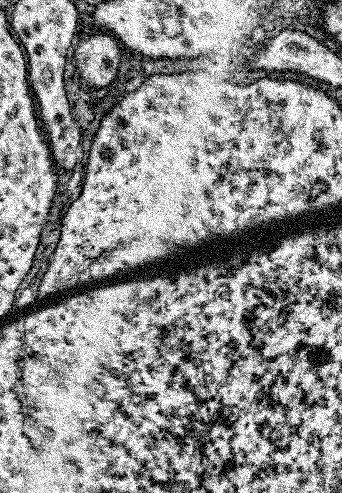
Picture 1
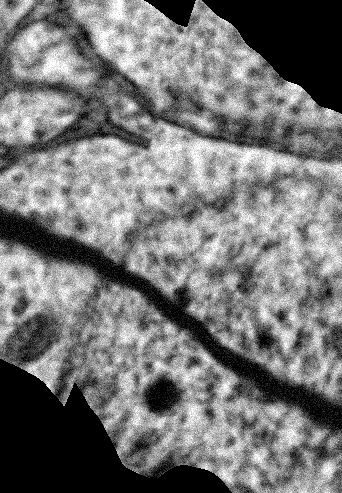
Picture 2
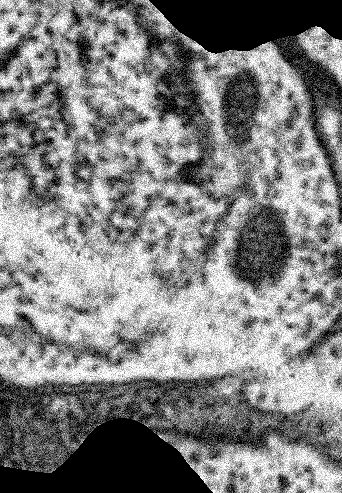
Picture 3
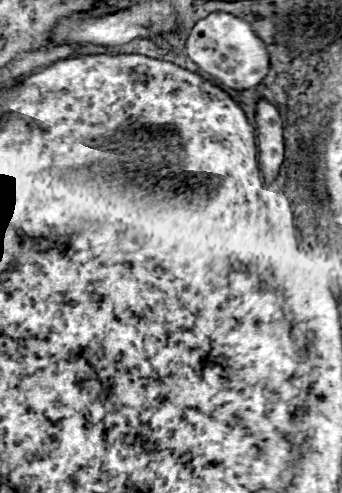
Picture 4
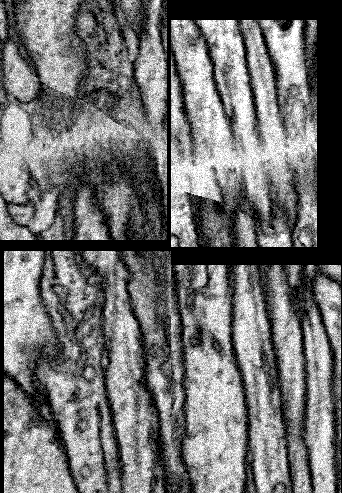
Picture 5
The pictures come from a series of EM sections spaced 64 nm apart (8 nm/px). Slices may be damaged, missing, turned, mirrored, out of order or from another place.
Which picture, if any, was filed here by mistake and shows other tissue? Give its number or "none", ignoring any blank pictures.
5

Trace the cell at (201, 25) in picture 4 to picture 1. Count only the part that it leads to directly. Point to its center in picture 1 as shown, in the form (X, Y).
(96, 58)

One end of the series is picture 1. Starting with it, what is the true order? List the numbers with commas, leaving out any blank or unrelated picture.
1, 2, 3, 4

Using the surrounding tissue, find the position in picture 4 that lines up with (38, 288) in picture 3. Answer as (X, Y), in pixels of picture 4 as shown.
(257, 405)

